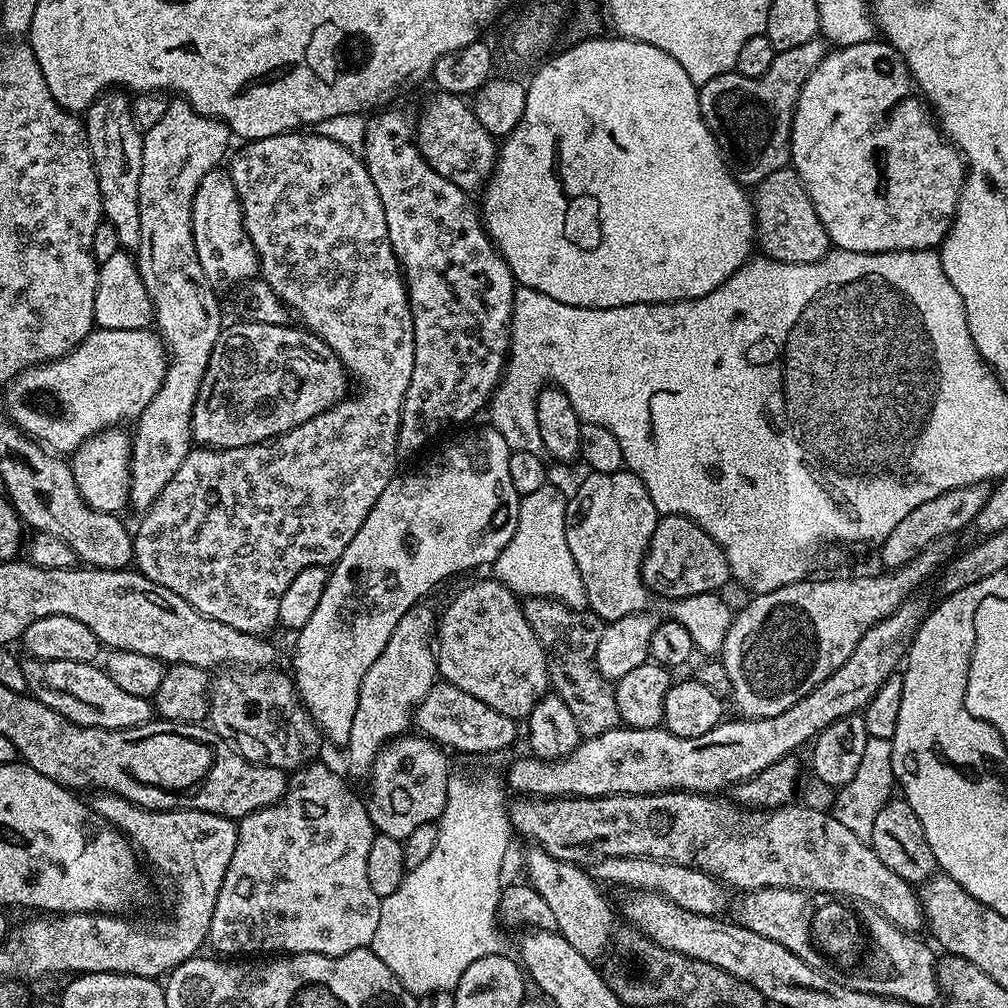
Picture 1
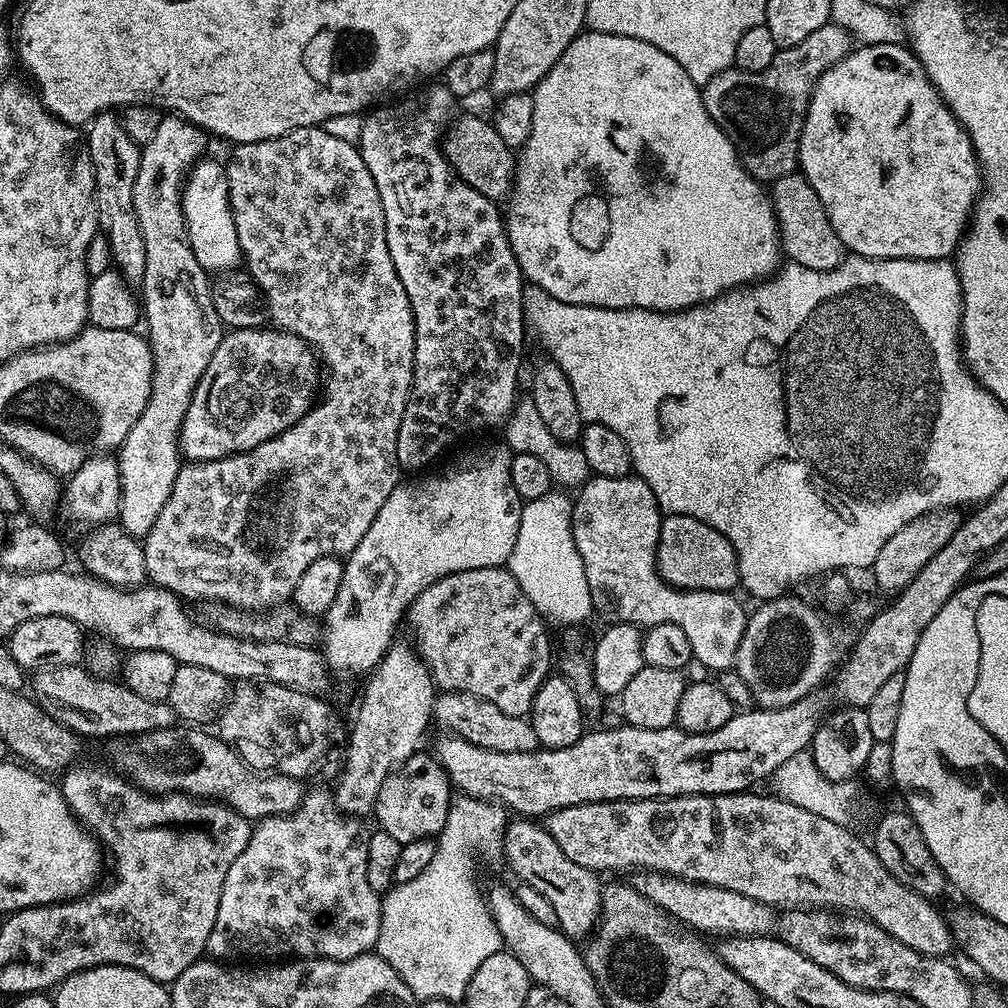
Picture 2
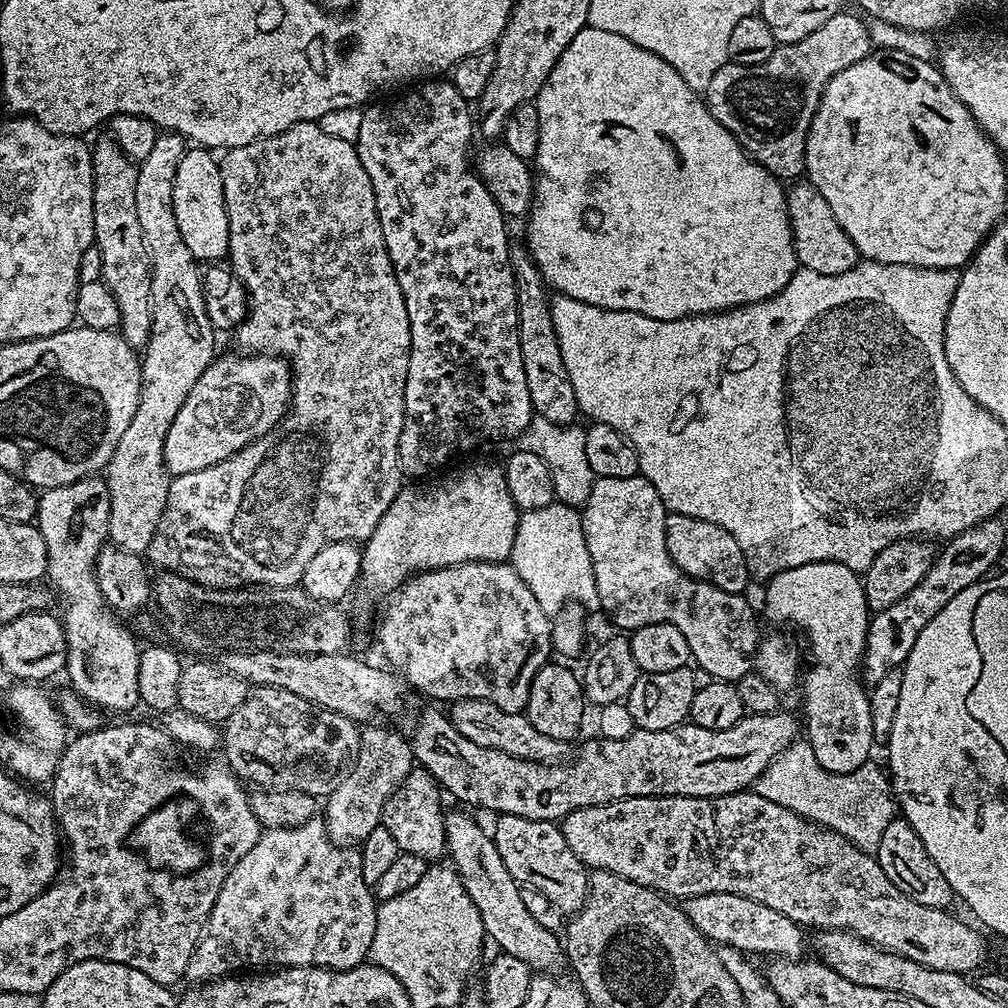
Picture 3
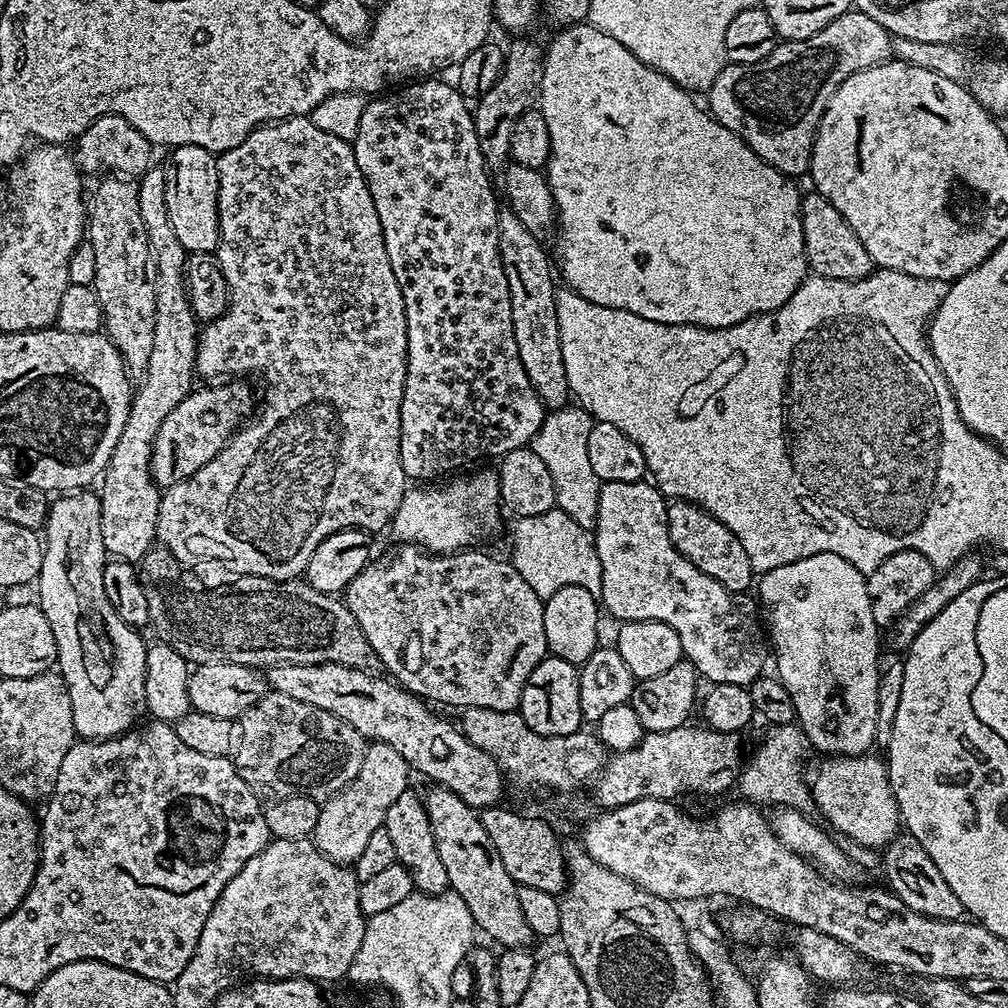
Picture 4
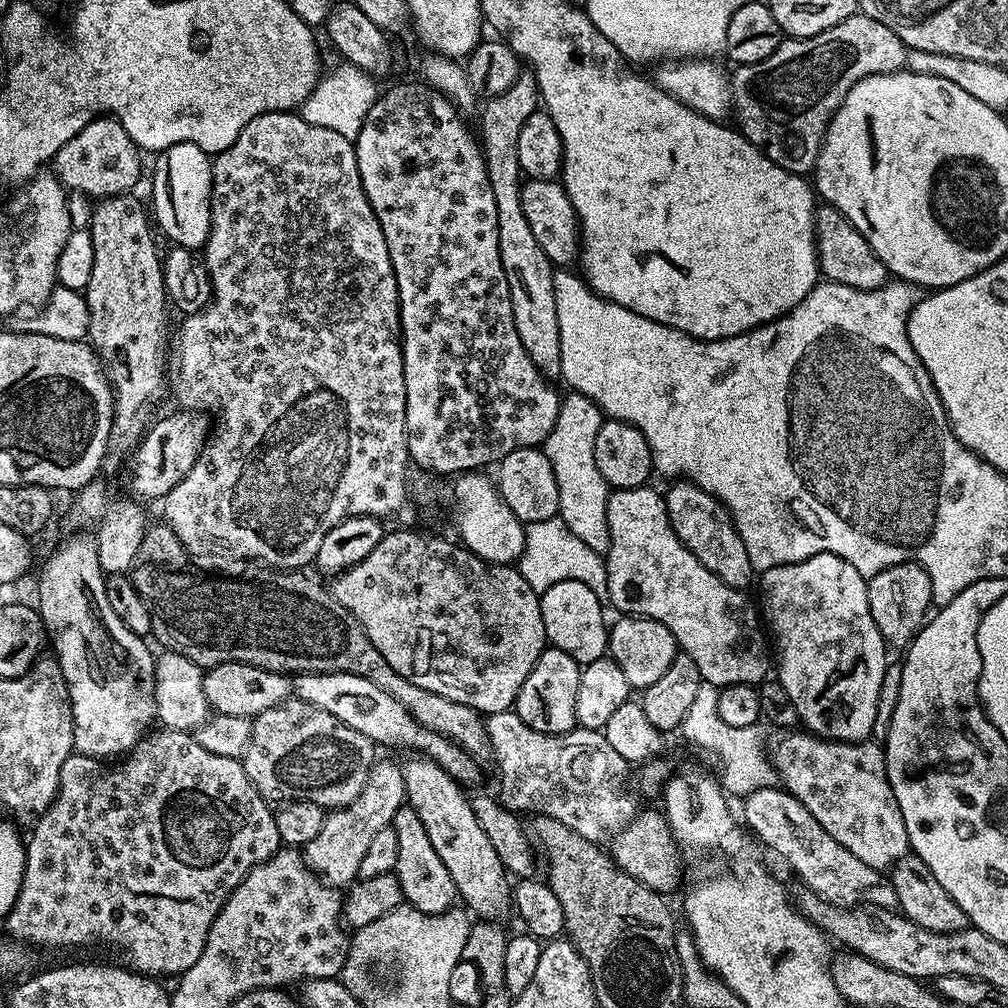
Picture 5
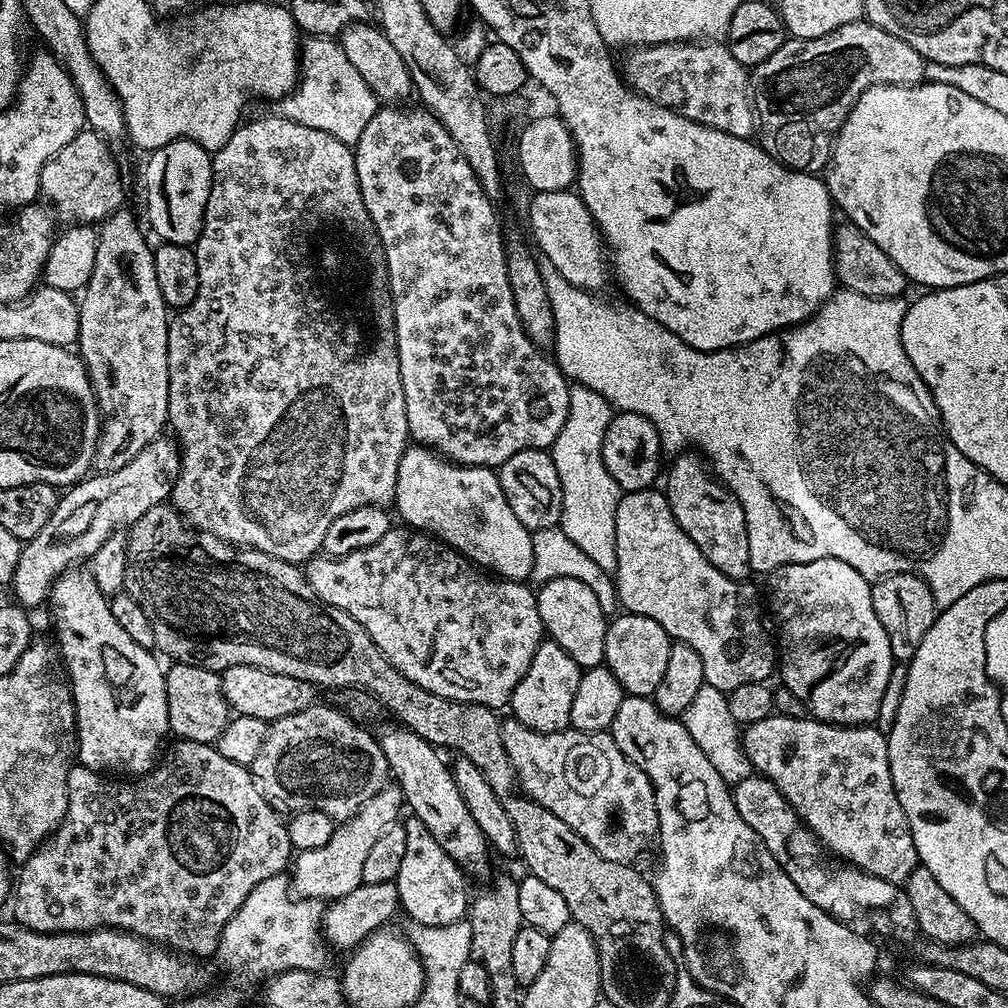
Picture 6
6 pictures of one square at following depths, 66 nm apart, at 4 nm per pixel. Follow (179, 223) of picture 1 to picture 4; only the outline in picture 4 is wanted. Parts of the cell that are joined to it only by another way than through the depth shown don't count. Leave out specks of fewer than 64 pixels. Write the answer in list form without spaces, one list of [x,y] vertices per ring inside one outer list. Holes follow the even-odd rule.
[[[163,167],[149,168],[139,177],[138,183],[138,210],[142,210],[142,226],[146,226],[146,238],[156,263],[154,342],[142,374],[144,381],[138,384],[118,446],[114,446],[114,454],[104,467],[104,489],[98,492],[104,551],[109,557],[125,562],[143,560],[144,555],[154,547],[162,490],[150,470],[152,443],[158,434],[158,426],[166,422],[170,410],[174,410],[174,406],[178,406],[178,402],[185,400],[193,391],[192,376],[197,375],[196,346],[202,331],[184,285],[186,253],[182,242],[178,242],[178,234],[174,234],[174,226],[170,226],[170,214],[166,214]]]

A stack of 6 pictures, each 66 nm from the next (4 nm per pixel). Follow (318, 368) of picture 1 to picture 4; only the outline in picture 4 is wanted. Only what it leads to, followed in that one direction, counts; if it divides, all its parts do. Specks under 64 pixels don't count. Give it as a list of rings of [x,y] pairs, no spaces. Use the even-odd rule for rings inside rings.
[[[232,378],[227,382],[217,383],[220,384],[217,388],[197,387],[189,392],[185,400],[178,402],[174,410],[170,410],[166,422],[158,426],[158,434],[152,443],[150,458],[152,476],[161,490],[172,488],[178,482],[202,470],[202,466],[206,466],[210,458],[214,458],[224,449],[225,444],[253,415],[252,388],[244,383],[248,382],[240,378]]]

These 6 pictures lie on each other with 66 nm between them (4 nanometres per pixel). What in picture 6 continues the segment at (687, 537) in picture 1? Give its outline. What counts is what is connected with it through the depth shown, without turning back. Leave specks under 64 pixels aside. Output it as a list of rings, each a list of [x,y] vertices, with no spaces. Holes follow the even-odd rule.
[[[680,454],[673,460],[676,461],[668,472],[666,495],[678,526],[682,526],[690,542],[706,554],[706,562],[710,562],[710,566],[722,570],[722,574],[732,580],[747,581],[753,575],[750,542],[746,534],[746,514],[738,498],[716,479],[699,455]]]

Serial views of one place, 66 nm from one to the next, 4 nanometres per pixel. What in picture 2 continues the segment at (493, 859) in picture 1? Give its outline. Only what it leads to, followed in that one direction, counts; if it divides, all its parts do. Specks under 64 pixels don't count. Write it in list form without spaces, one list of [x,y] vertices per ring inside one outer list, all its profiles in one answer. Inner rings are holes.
[[[453,795],[430,866],[426,866],[418,878],[396,884],[383,893],[382,926],[374,951],[394,966],[417,1001],[430,998],[463,1001],[474,970],[478,970],[490,954],[498,954],[504,948],[485,893],[482,890],[480,893],[480,884],[476,881],[472,851],[499,857],[504,846],[504,829],[509,823],[509,813],[495,800]]]

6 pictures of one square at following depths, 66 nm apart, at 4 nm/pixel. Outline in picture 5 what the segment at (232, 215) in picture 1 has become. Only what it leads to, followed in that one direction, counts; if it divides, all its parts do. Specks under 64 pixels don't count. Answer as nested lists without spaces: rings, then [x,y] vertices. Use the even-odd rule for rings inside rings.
[[[175,144],[163,153],[160,165],[152,176],[152,204],[150,212],[155,223],[172,239],[173,245],[193,250],[203,249],[212,225],[212,160],[196,144]]]

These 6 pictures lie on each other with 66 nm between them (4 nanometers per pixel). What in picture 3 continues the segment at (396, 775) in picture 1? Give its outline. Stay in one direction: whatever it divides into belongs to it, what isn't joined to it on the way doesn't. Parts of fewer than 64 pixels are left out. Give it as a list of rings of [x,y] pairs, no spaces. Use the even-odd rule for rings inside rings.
[[[413,767],[412,773],[404,779],[404,783],[396,789],[384,807],[382,827],[390,830],[394,842],[398,842],[401,852],[414,854],[425,862],[436,862],[446,852],[444,838],[445,813],[440,812],[440,796],[442,789],[425,768]]]

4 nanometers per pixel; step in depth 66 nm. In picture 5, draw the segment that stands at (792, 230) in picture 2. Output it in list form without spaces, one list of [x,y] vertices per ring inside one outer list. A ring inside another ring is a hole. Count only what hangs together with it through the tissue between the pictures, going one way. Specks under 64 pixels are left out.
[[[824,206],[817,211],[816,251],[816,263],[820,265],[825,281],[854,286],[858,290],[874,290],[889,283],[889,270],[878,258],[878,254],[874,254],[870,242],[866,242],[860,231],[834,207]]]

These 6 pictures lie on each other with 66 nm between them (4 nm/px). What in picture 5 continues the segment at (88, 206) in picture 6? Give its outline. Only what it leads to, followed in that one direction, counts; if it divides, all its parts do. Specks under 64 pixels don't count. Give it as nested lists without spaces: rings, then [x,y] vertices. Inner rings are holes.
[[[94,118],[66,146],[62,146],[54,157],[54,175],[69,193],[81,192],[84,196],[107,198],[131,193],[140,180],[141,149],[126,134],[126,130],[115,118]]]

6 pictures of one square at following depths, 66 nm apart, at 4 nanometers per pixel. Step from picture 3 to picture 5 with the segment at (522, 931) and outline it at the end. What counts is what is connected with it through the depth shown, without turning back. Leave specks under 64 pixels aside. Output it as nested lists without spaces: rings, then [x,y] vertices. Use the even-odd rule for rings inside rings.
[[[416,754],[411,758],[400,764],[406,804],[422,818],[422,826],[426,826],[434,850],[438,850],[438,858],[442,858],[446,870],[450,870],[450,878],[454,878],[457,897],[479,919],[495,921],[500,918],[496,916],[506,915],[512,908],[512,884],[497,850],[474,815],[469,793],[464,793],[467,791],[462,785],[427,756]]]

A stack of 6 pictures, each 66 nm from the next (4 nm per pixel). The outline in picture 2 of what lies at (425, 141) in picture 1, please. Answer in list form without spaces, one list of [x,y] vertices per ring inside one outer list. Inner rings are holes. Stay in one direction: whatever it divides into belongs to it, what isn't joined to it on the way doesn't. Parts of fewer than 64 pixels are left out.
[[[464,116],[458,120],[443,133],[442,147],[445,158],[462,178],[462,182],[474,186],[478,194],[497,202],[507,201],[512,195],[516,178],[517,157],[513,149],[508,148],[506,142],[502,142],[495,123],[488,121],[487,124],[480,116]]]

